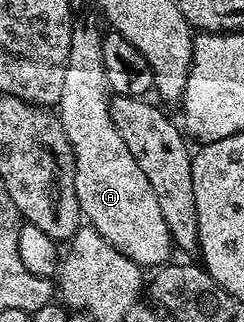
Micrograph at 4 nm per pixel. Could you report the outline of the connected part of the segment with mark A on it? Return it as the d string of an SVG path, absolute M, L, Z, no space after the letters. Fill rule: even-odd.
M73 24L70 59L66 67L66 83L62 83L58 116L72 148L72 156L76 158L74 191L78 195L83 220L93 225L114 248L121 249L134 263L142 267L165 264L171 258L168 256L174 253L172 236L166 219L162 217L162 207L158 207L158 195L154 195L154 187L150 187L150 179L146 179L142 167L138 167L134 155L130 155L130 147L126 147L122 135L118 135L118 127L112 122L110 90L102 63L102 29L96 25Z

